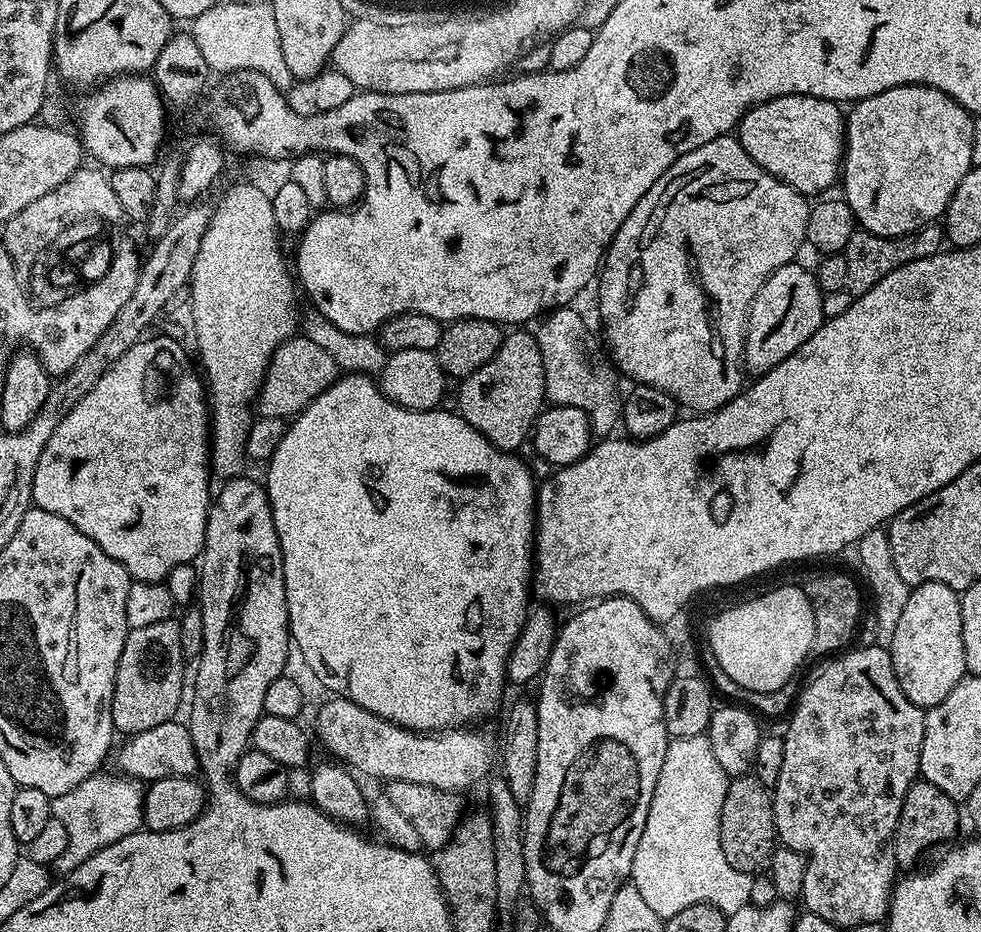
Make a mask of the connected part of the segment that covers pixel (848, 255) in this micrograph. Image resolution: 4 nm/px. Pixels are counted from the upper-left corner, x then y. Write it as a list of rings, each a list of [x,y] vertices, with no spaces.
[[[939,223],[927,224],[910,234],[901,236],[879,236],[873,232],[858,230],[846,242],[843,255],[846,258],[846,288],[853,297],[861,296],[866,290],[870,290],[890,270],[898,270],[898,266],[906,266],[906,262],[918,262],[918,258],[930,258],[935,252],[945,247],[946,237],[944,229]]]

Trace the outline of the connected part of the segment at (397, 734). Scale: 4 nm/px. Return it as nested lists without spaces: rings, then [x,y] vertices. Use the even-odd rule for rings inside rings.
[[[328,698],[324,705],[316,712],[316,736],[324,743],[324,748],[329,757],[335,758],[339,763],[347,766],[349,769],[355,770],[361,777],[373,776],[374,779],[380,780],[379,782],[387,782],[389,780],[401,780],[402,782],[422,782],[422,786],[434,786],[438,790],[446,790],[447,792],[463,793],[464,788],[472,788],[480,779],[483,781],[489,775],[488,771],[491,770],[492,764],[494,768],[494,761],[498,756],[498,744],[488,732],[483,732],[482,729],[476,728],[480,726],[449,726],[439,729],[435,732],[415,732],[409,728],[398,726],[394,722],[390,722],[386,718],[382,718],[378,714],[370,714],[370,710],[366,710],[362,706],[358,706],[353,700],[347,698]]]

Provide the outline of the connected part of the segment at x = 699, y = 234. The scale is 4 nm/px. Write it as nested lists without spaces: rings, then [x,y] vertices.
[[[735,135],[719,136],[714,142],[706,142],[706,146],[698,146],[698,150],[690,150],[626,214],[626,222],[614,234],[612,244],[604,254],[604,263],[598,273],[598,285],[600,284],[600,320],[604,323],[604,340],[608,343],[608,352],[616,363],[616,368],[624,376],[629,376],[636,384],[654,386],[676,399],[677,405],[684,404],[693,413],[713,412],[722,406],[726,406],[745,387],[746,369],[744,366],[744,335],[748,329],[748,315],[752,309],[754,298],[758,290],[782,266],[793,263],[800,252],[800,247],[805,247],[808,239],[808,209],[809,197],[804,193],[794,190],[786,182],[771,176],[746,150],[740,145]]]

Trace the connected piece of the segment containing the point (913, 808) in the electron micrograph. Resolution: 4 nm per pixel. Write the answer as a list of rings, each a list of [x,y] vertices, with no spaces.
[[[923,778],[906,790],[906,798],[902,802],[902,814],[898,814],[898,826],[894,834],[894,854],[896,855],[896,867],[900,870],[912,870],[916,864],[935,844],[947,845],[957,839],[956,831],[960,828],[960,816],[962,820],[962,808],[955,800],[951,800],[938,786],[926,782]]]

